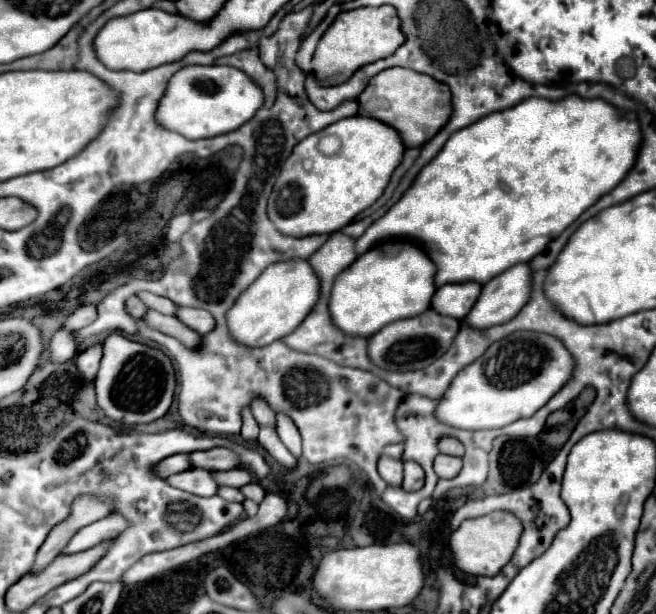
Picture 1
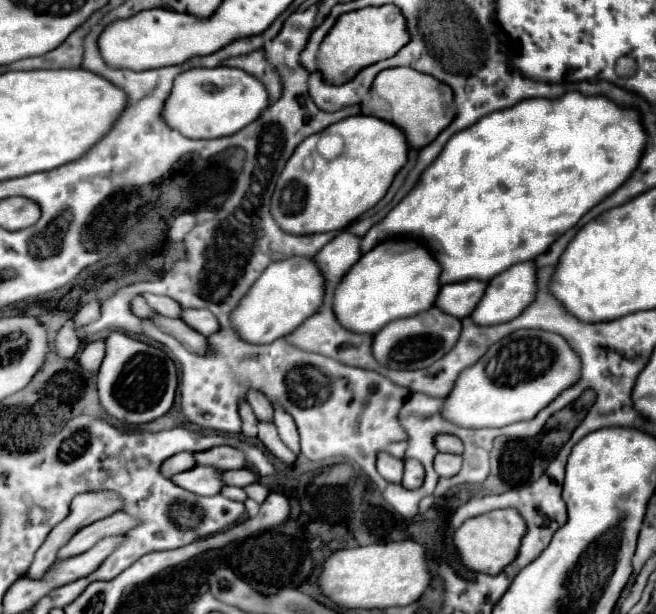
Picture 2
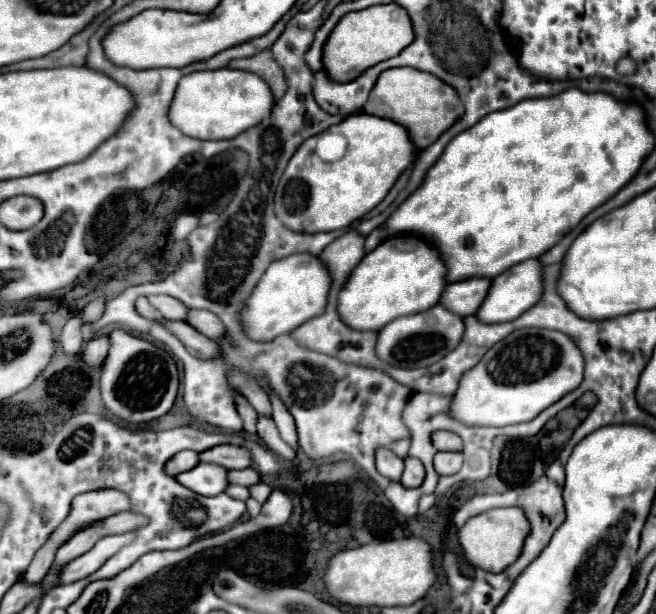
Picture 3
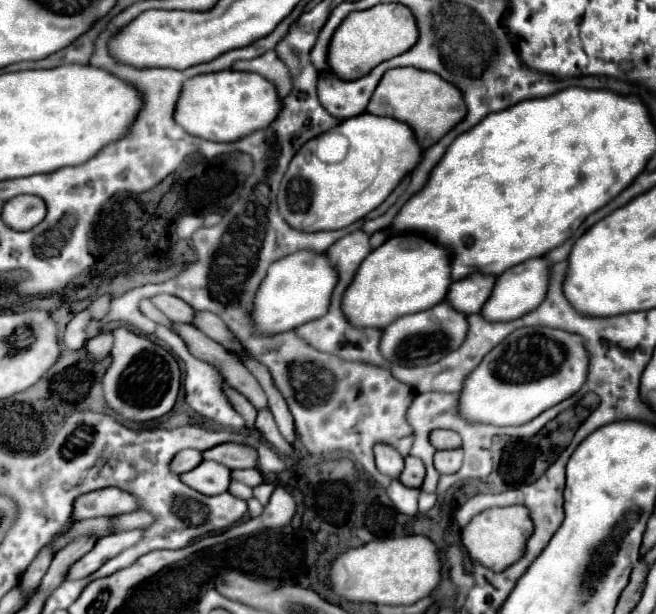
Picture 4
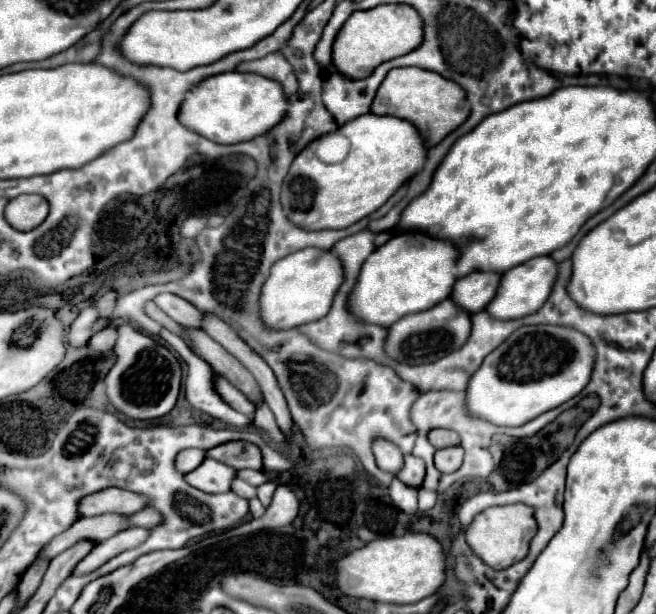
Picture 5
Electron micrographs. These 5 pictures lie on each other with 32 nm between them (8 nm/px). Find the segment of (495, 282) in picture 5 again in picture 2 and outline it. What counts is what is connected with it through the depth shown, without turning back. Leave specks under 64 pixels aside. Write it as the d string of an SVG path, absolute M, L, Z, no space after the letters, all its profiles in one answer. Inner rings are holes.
M482 280L444 284L436 298L436 304L440 304L440 308L444 308L444 312L452 312L452 316L466 318L478 306L478 300L484 296L486 286L488 286L488 282L482 282Z

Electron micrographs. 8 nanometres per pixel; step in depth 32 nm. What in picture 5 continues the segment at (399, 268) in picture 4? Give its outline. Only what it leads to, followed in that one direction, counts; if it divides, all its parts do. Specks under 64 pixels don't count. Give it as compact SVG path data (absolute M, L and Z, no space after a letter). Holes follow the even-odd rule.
M420 232L394 236L364 262L352 296L348 298L348 308L358 320L380 326L392 326L412 312L428 310L452 294L458 258L460 250L450 240Z

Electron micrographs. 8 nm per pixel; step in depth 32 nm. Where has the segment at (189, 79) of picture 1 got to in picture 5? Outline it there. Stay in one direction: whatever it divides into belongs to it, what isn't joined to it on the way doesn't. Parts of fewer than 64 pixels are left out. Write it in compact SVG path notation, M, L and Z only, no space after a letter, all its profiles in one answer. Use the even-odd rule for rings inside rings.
M224 72L210 76L210 80L202 80L192 92L188 92L184 108L180 108L180 120L212 142L238 144L270 132L286 118L288 110L290 102L280 82L260 74Z

